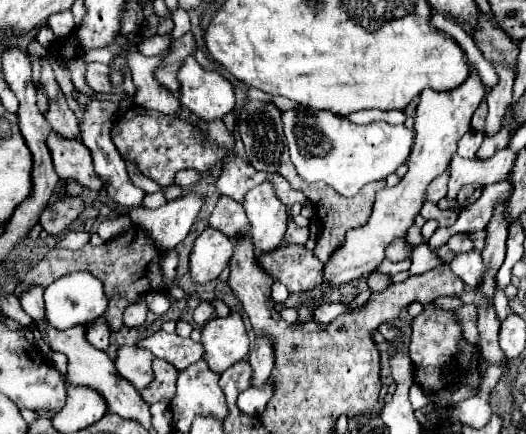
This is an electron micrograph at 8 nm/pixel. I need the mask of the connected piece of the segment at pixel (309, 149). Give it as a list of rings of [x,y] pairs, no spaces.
[[[289,110],[289,112],[283,112],[283,124],[285,124],[291,162],[297,174],[305,182],[325,182],[343,196],[355,196],[365,184],[375,180],[385,180],[409,158],[409,152],[413,146],[413,132],[407,130],[403,124],[393,126],[387,122],[371,122],[367,126],[359,126],[327,110],[319,110],[319,112]]]

